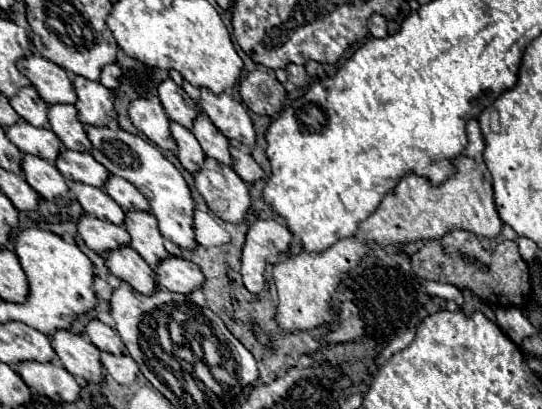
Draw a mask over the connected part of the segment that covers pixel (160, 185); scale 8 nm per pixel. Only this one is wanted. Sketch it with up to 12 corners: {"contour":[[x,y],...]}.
{"contour":[[87,127],[91,155],[147,197],[161,235],[197,247],[195,201],[157,147]]}

